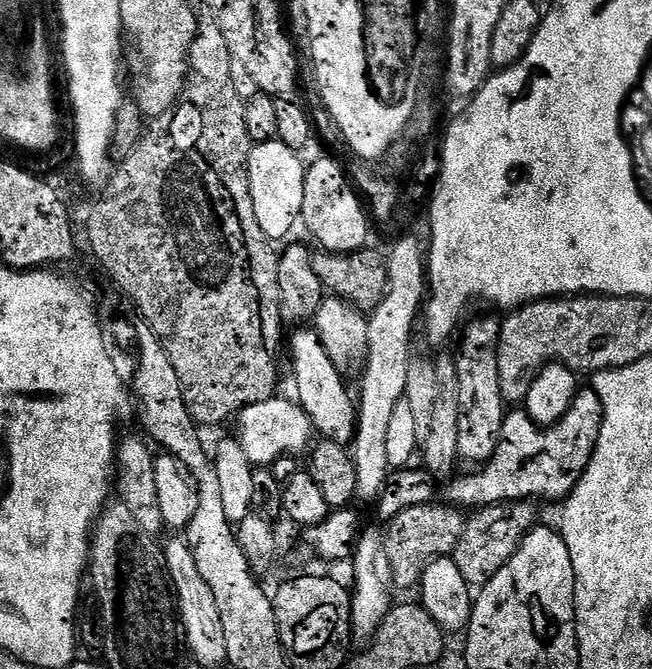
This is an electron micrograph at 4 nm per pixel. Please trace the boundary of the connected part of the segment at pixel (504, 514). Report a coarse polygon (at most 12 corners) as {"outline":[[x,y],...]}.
{"outline":[[528,502],[481,507],[454,559],[487,584],[537,523]]}

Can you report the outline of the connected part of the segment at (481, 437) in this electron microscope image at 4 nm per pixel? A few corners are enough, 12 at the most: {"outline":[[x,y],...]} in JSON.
{"outline":[[467,321],[459,455],[483,466],[508,417],[496,369],[502,324]]}

